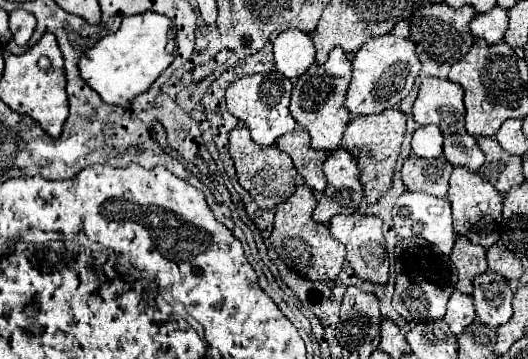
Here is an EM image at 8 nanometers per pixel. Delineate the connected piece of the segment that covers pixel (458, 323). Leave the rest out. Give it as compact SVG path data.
M454 291L448 301L448 311L444 321L450 325L450 331L454 335L460 335L472 321L476 319L472 295L464 295L460 291Z

